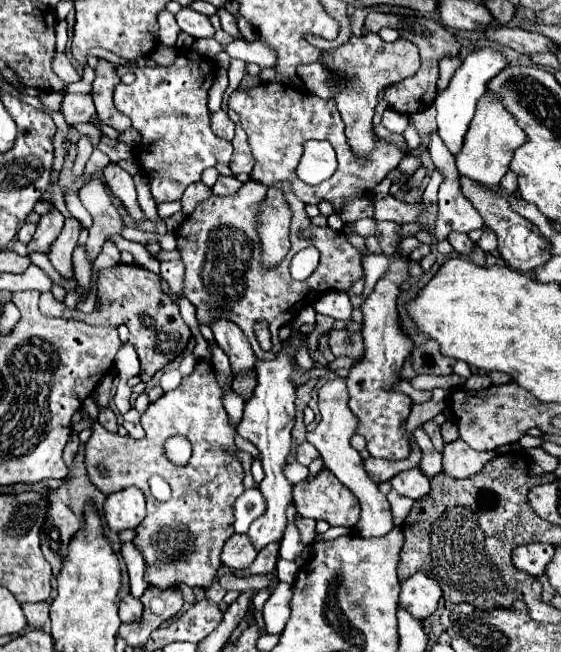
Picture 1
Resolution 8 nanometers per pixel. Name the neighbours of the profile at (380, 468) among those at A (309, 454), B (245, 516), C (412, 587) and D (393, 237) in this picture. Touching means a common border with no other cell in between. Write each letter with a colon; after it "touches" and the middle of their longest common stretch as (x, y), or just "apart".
A: apart
B: apart
C: apart
D: touches (390, 459)

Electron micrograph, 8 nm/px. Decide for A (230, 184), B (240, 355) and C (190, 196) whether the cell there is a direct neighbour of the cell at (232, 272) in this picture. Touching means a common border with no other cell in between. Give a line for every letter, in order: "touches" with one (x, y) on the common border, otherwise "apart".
A: touches (229, 194)
B: touches (241, 331)
C: touches (198, 203)

